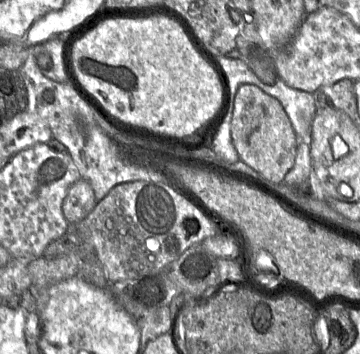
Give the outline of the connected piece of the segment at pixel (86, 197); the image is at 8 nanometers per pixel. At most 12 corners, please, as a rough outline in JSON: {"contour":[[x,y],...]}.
{"contour":[[81,179],[68,189],[62,212],[68,224],[80,222],[97,203]]}

